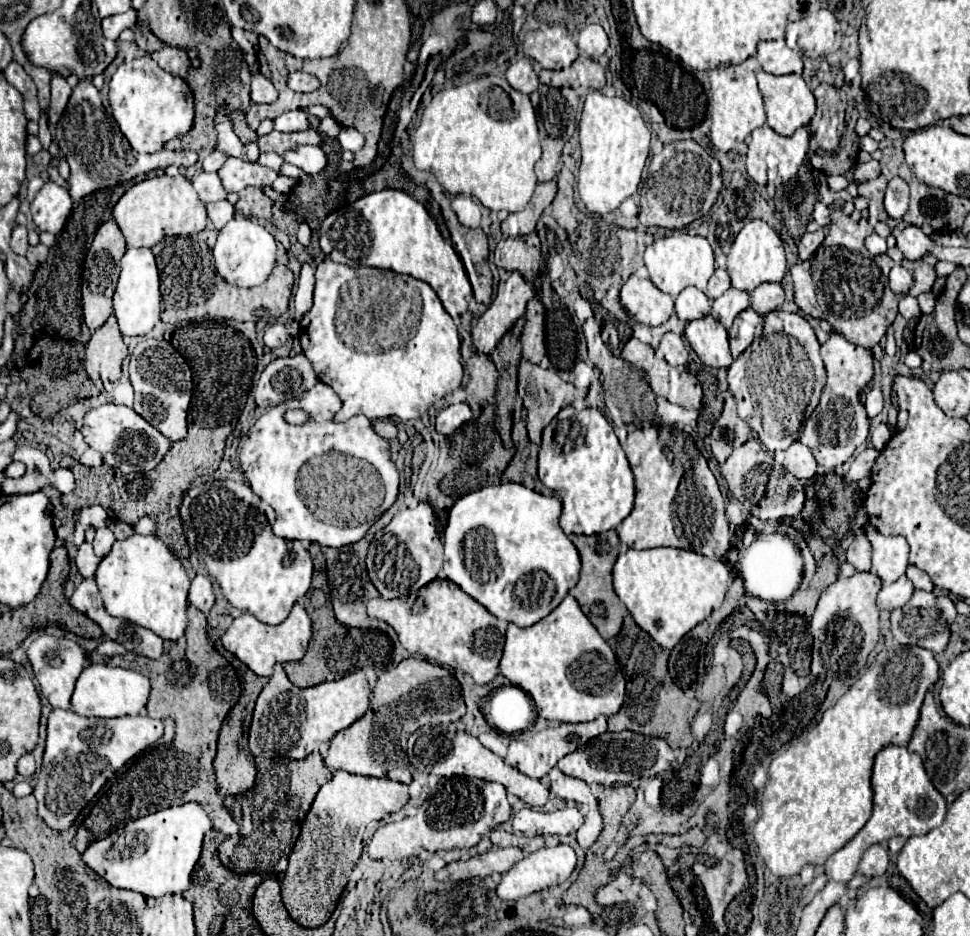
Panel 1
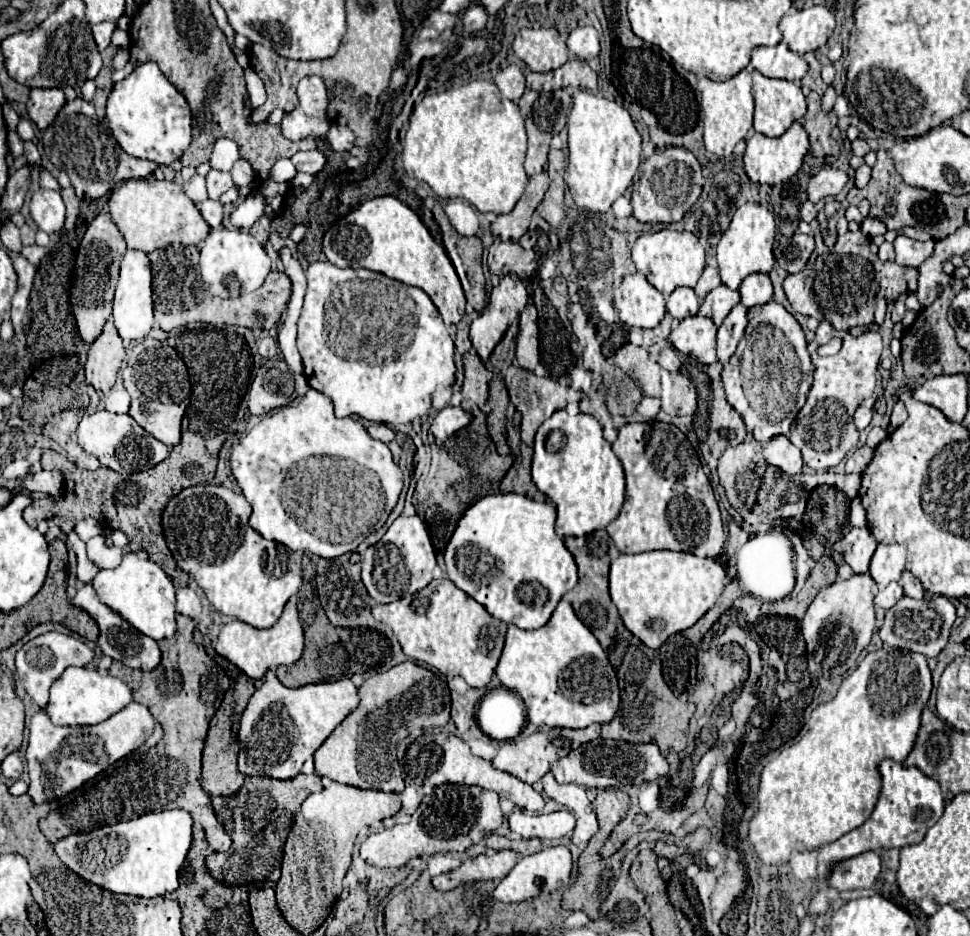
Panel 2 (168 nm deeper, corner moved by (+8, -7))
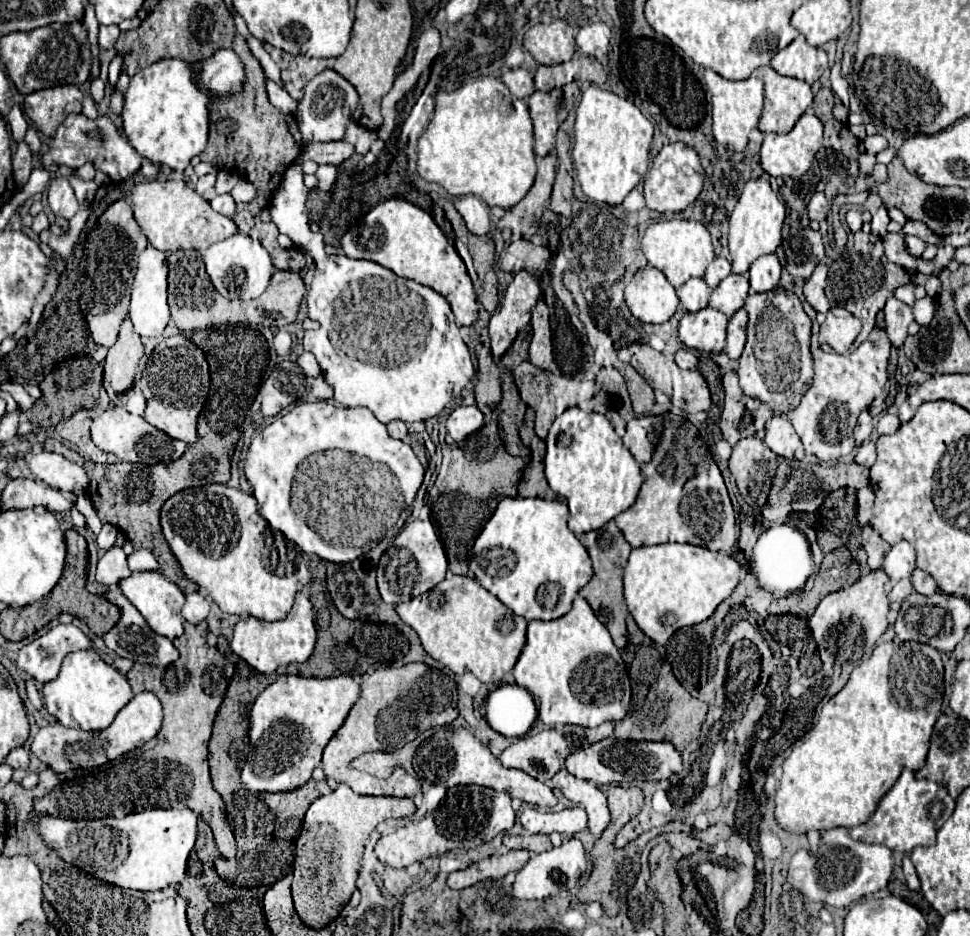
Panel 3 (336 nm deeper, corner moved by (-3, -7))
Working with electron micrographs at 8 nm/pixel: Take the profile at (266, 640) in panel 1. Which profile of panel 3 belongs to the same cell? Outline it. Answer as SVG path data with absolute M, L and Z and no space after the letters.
M297 592L295 604L291 612L277 622L267 622L259 618L243 618L235 624L235 634L231 640L231 650L241 656L249 666L259 670L261 674L271 674L279 666L287 666L291 662L305 662L313 648L315 648L315 618L313 618L313 606L309 602L307 592Z

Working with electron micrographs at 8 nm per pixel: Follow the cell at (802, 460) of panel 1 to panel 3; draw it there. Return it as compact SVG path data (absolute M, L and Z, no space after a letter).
M773 416L767 422L767 434L765 434L765 444L779 456L783 458L803 458L803 446L801 440L797 438L797 432L793 430L791 422L785 416Z

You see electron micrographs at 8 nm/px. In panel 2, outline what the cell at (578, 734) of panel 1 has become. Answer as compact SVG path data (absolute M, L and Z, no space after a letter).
M594 724L594 726L588 726L584 730L570 730L570 728L556 728L556 730L540 730L532 736L526 736L526 738L518 738L518 740L510 740L510 742L504 742L496 754L496 758L492 760L492 766L498 768L498 770L504 770L516 778L520 778L522 782L526 784L534 784L538 782L546 772L548 772L548 766L552 766L558 758L562 758L566 752L594 740L600 736L600 724Z

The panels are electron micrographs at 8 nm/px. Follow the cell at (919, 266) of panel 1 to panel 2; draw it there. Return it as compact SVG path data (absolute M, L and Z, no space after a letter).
M818 220L810 222L810 228L816 238L816 248L808 264L804 270L788 274L784 280L784 292L794 312L826 320L834 330L850 330L854 326L868 326L874 322L880 298L888 298L888 304L892 304L900 294L916 292L918 270L902 268L896 262L882 262L870 252L868 238L860 230L848 232L846 238L840 238L832 248L828 248L822 240Z

